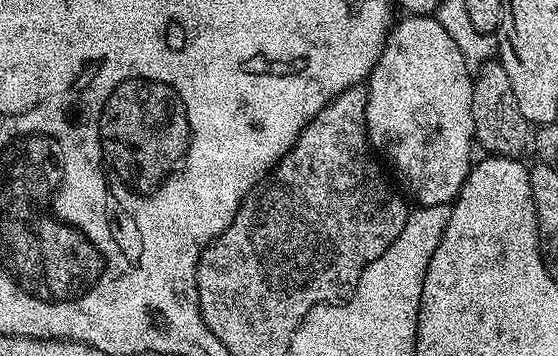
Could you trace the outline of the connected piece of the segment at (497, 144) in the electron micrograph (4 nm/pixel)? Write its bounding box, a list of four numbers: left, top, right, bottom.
[473,61,533,159]

